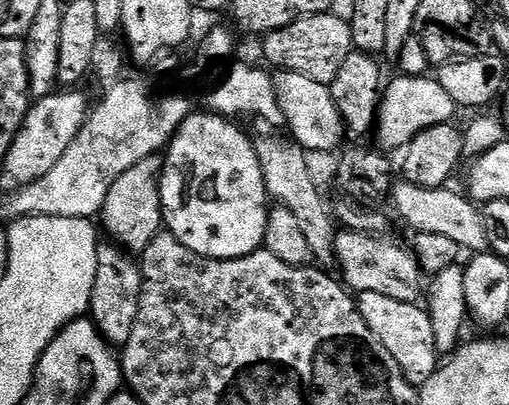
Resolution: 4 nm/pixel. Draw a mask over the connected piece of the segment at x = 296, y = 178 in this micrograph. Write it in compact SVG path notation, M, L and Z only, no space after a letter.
M277 133L269 134L273 135L265 135L261 140L258 138L255 143L268 198L274 204L291 209L291 213L295 213L295 218L299 220L299 225L307 237L307 245L311 245L316 262L332 264L335 259L335 226L333 227L333 219L329 216L329 207L317 188L317 179L309 168L310 156L296 141L280 139Z

